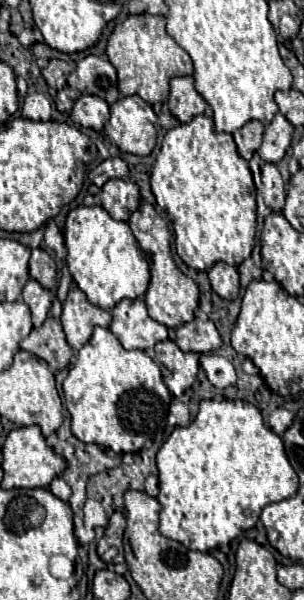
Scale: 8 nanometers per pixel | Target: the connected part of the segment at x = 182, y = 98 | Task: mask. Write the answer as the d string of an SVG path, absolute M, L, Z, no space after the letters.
M176 76L170 80L170 100L168 100L170 112L180 122L190 122L192 118L204 114L212 116L212 108L208 102L196 92L194 78L192 76Z

